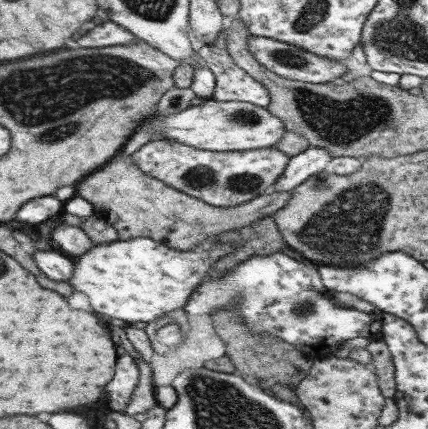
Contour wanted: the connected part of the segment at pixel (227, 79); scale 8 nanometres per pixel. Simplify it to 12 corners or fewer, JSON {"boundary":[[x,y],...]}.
{"boundary":[[226,24],[211,45],[196,47],[214,74],[217,102],[267,107],[268,90],[241,70],[225,43]]}

